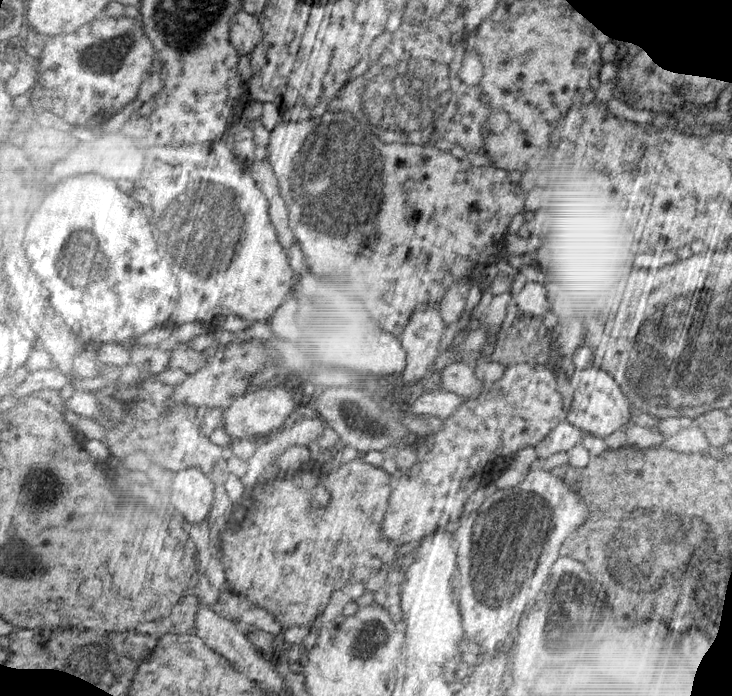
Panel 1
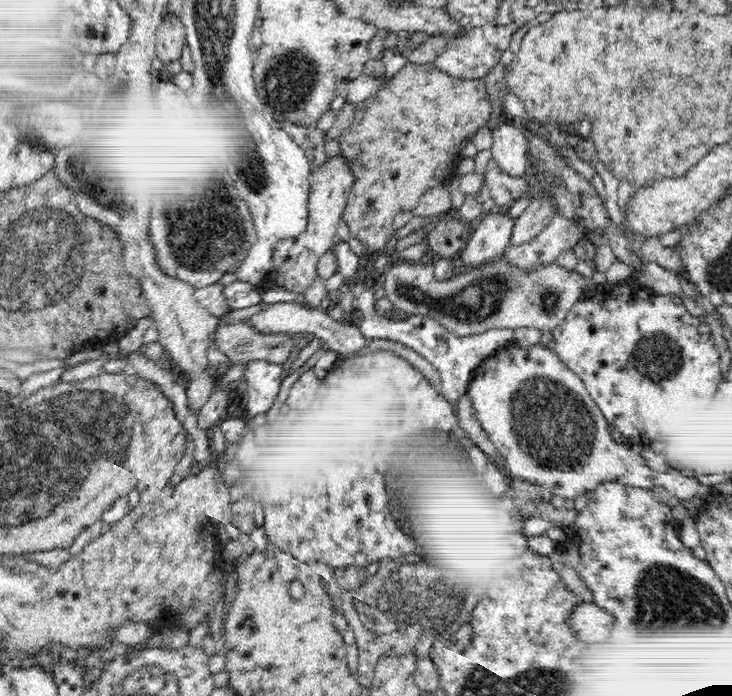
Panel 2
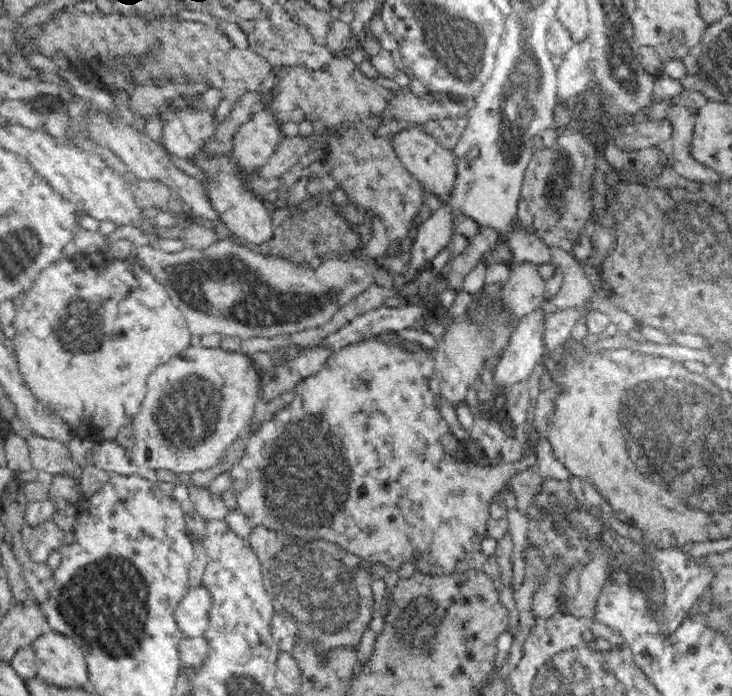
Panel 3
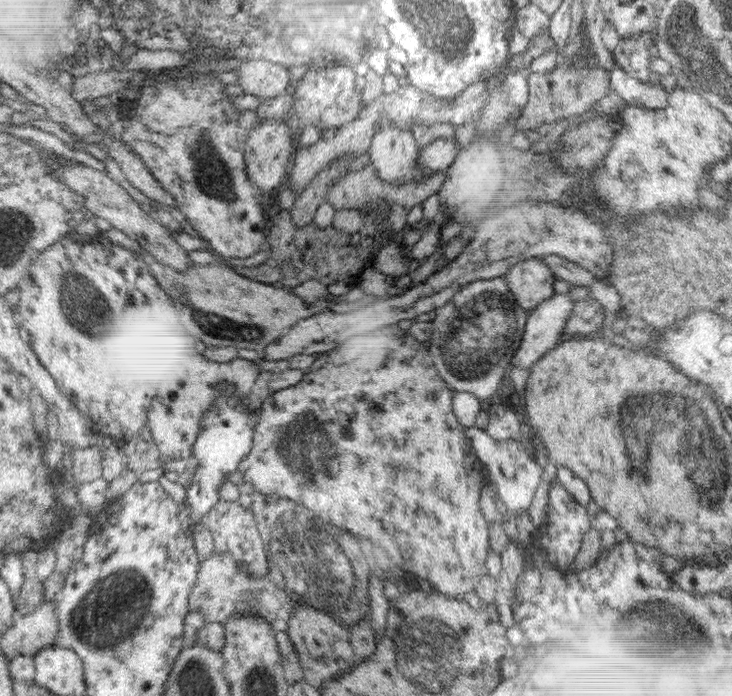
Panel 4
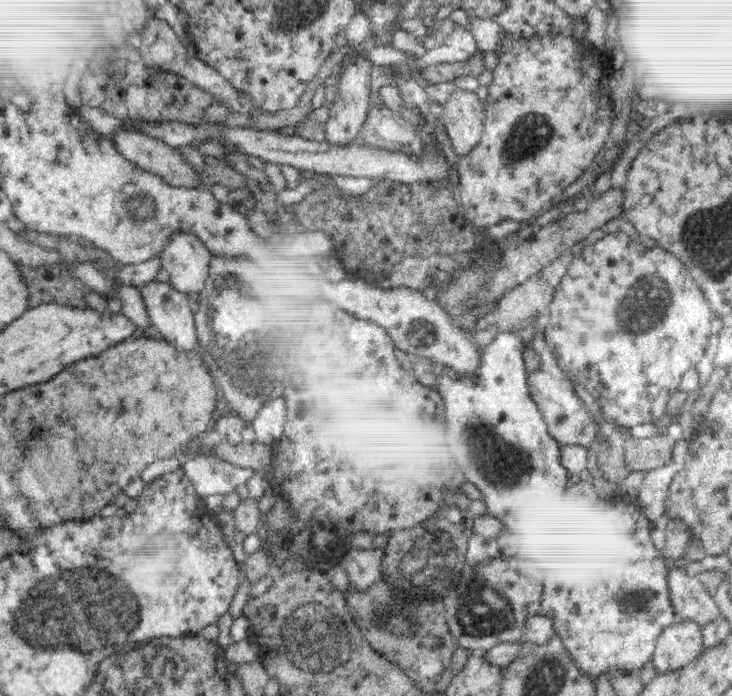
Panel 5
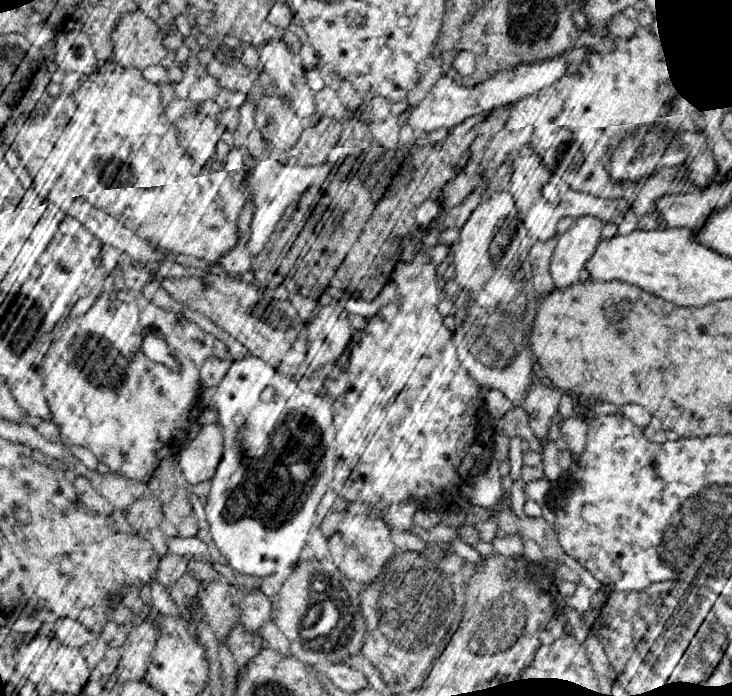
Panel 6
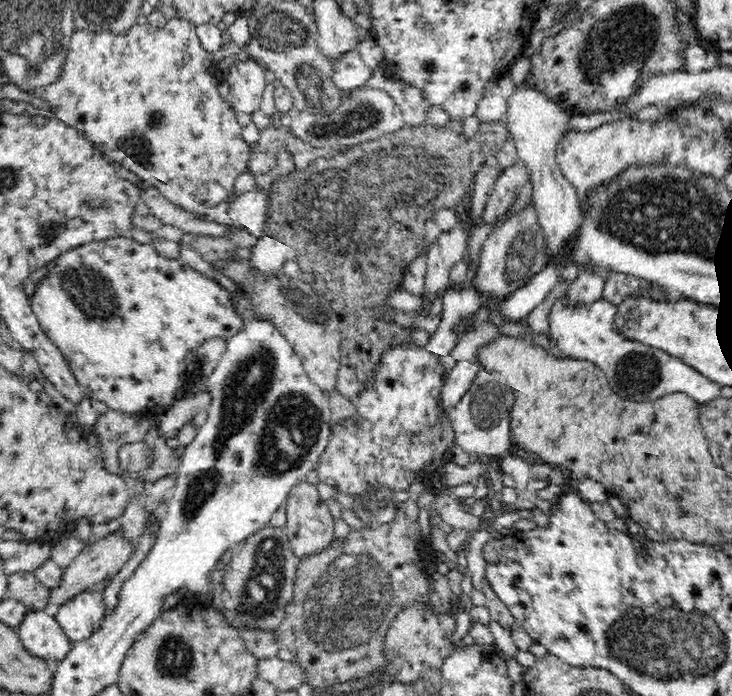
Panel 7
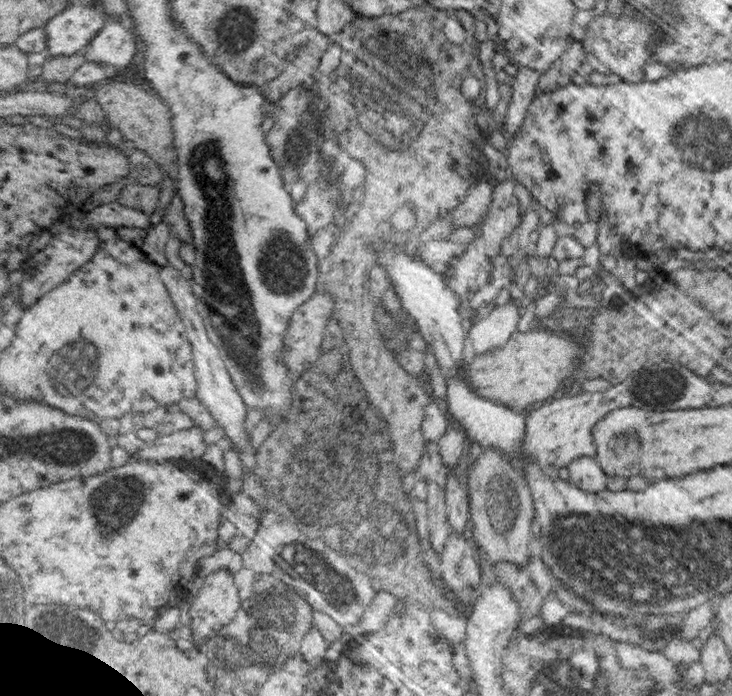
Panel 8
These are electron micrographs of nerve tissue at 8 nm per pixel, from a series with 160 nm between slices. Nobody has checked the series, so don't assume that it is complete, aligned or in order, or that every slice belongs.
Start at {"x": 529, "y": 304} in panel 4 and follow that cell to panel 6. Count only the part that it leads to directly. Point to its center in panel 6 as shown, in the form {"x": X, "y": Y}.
{"x": 541, "y": 197}

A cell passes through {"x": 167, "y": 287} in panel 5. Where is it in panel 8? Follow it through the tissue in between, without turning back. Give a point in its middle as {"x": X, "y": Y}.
{"x": 585, "y": 473}

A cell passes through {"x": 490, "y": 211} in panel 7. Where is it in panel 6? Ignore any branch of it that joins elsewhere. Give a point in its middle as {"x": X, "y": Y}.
{"x": 506, "y": 143}

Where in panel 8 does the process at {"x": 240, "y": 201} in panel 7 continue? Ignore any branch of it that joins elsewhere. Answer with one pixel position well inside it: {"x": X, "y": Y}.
{"x": 217, "y": 392}

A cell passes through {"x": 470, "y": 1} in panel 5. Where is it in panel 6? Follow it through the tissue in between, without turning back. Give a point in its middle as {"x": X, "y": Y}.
{"x": 137, "y": 41}

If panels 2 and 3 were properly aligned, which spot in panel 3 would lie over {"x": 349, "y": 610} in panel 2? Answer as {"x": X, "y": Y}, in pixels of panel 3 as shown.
{"x": 373, "y": 621}

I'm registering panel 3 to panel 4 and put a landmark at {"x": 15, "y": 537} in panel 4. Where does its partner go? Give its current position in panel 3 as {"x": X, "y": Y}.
{"x": 0, "y": 519}

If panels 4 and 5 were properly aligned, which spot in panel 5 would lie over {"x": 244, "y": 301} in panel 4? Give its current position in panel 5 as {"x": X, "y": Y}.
{"x": 480, "y": 279}

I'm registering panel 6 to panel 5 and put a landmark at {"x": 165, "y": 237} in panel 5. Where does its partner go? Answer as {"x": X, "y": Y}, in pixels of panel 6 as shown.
{"x": 549, "y": 189}

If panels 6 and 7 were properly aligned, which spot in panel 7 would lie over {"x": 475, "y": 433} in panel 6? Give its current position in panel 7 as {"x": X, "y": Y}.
{"x": 445, "y": 481}

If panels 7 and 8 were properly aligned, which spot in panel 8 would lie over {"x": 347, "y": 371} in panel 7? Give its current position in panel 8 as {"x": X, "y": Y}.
{"x": 324, "y": 338}

